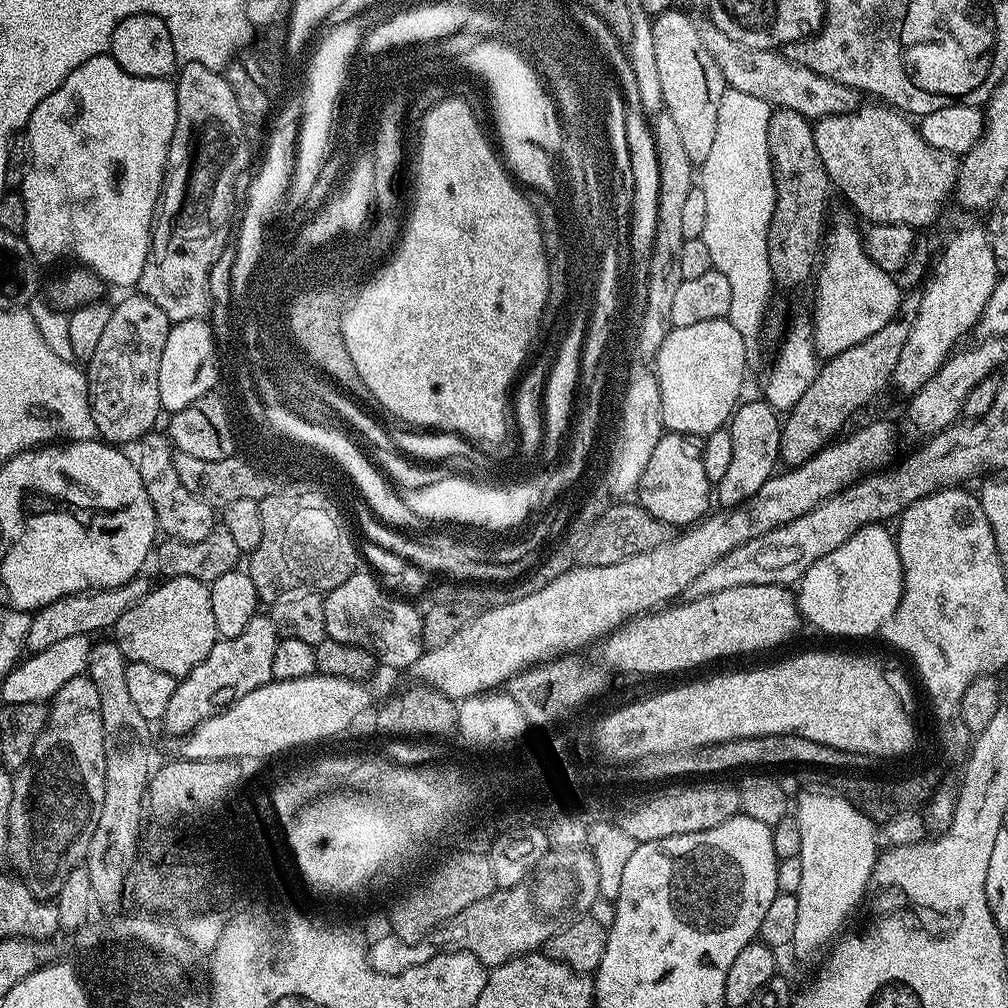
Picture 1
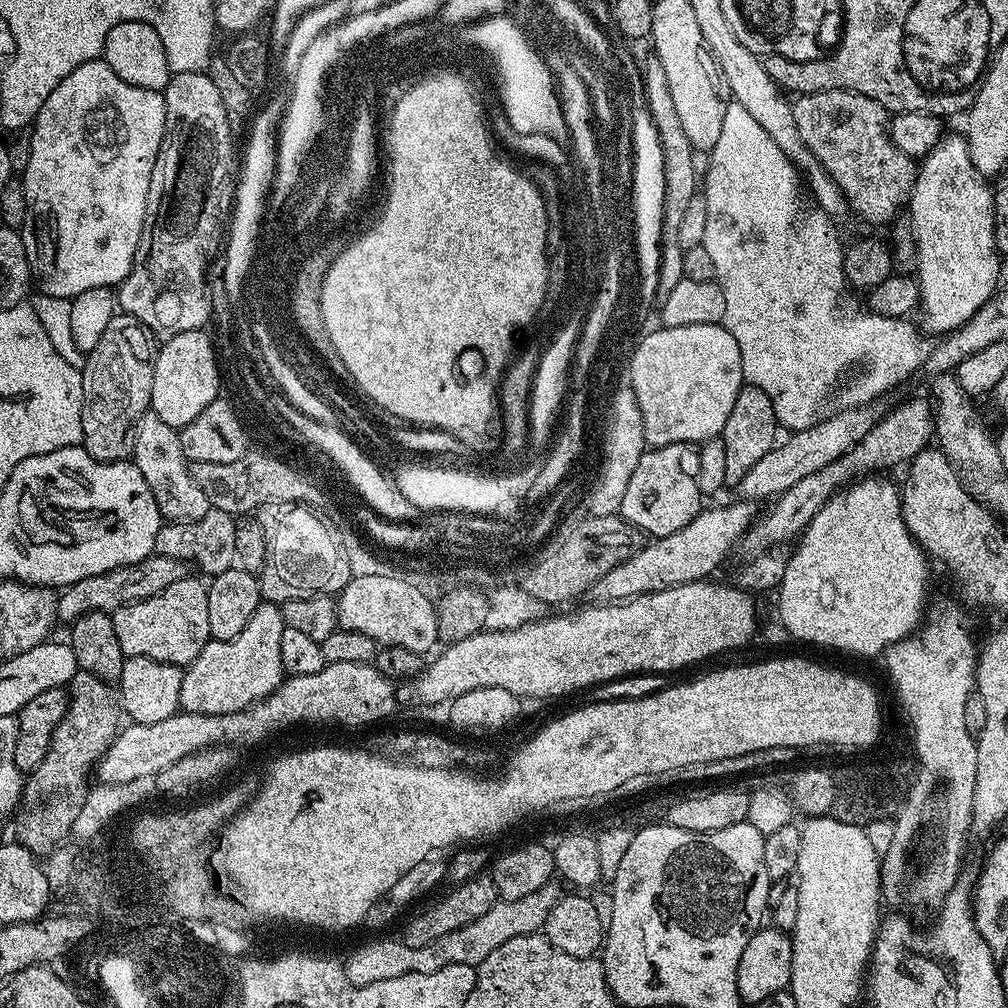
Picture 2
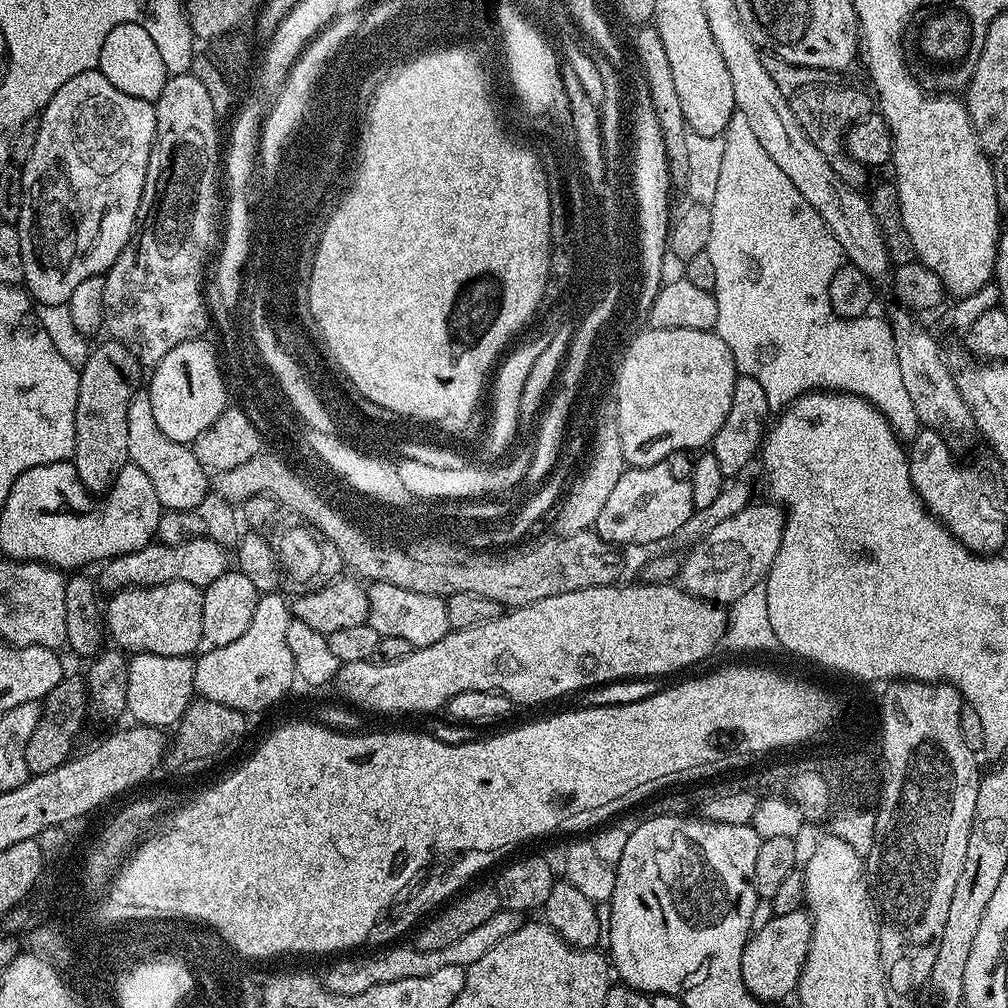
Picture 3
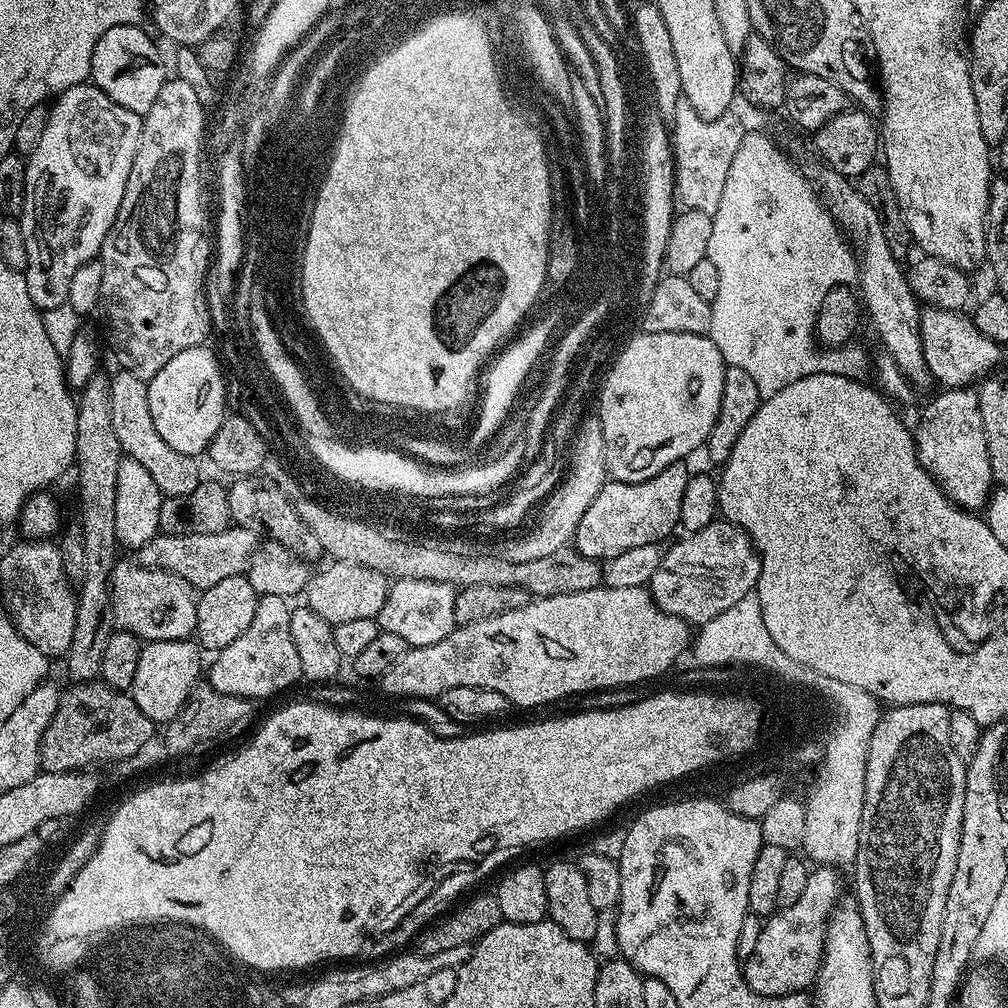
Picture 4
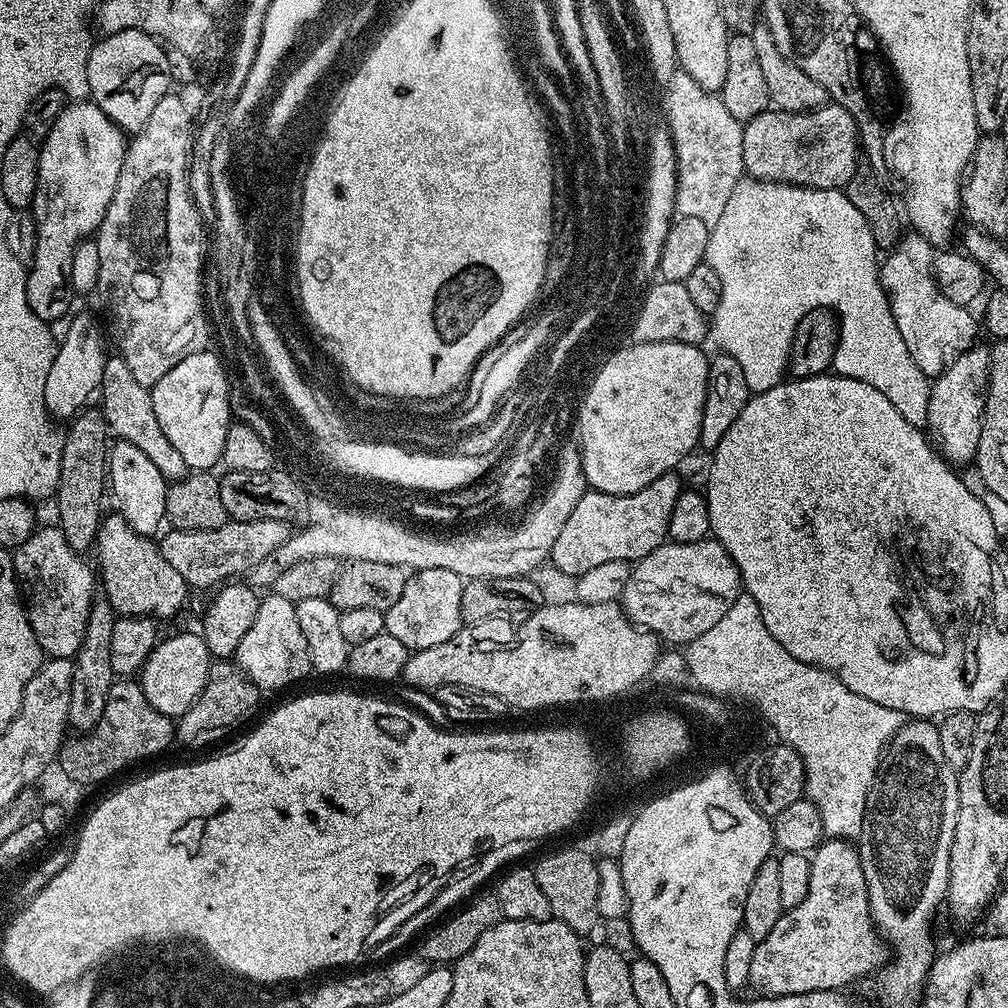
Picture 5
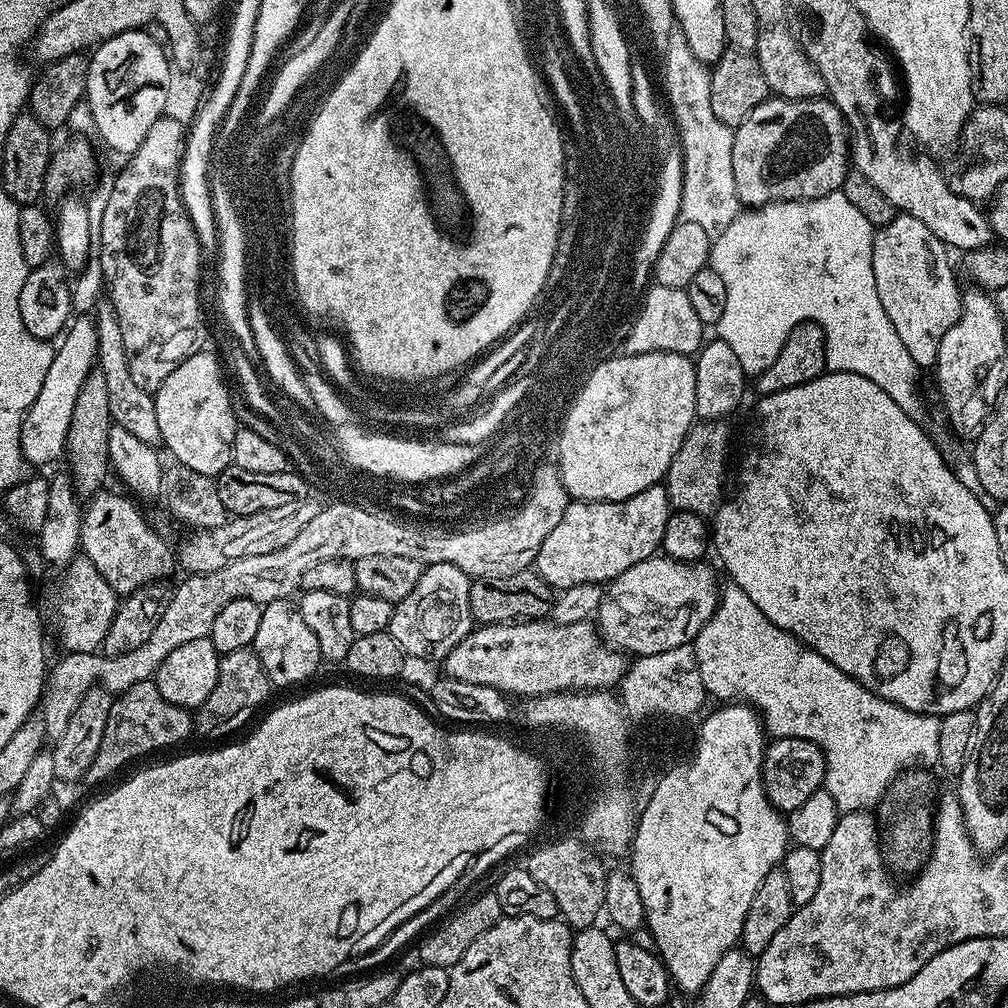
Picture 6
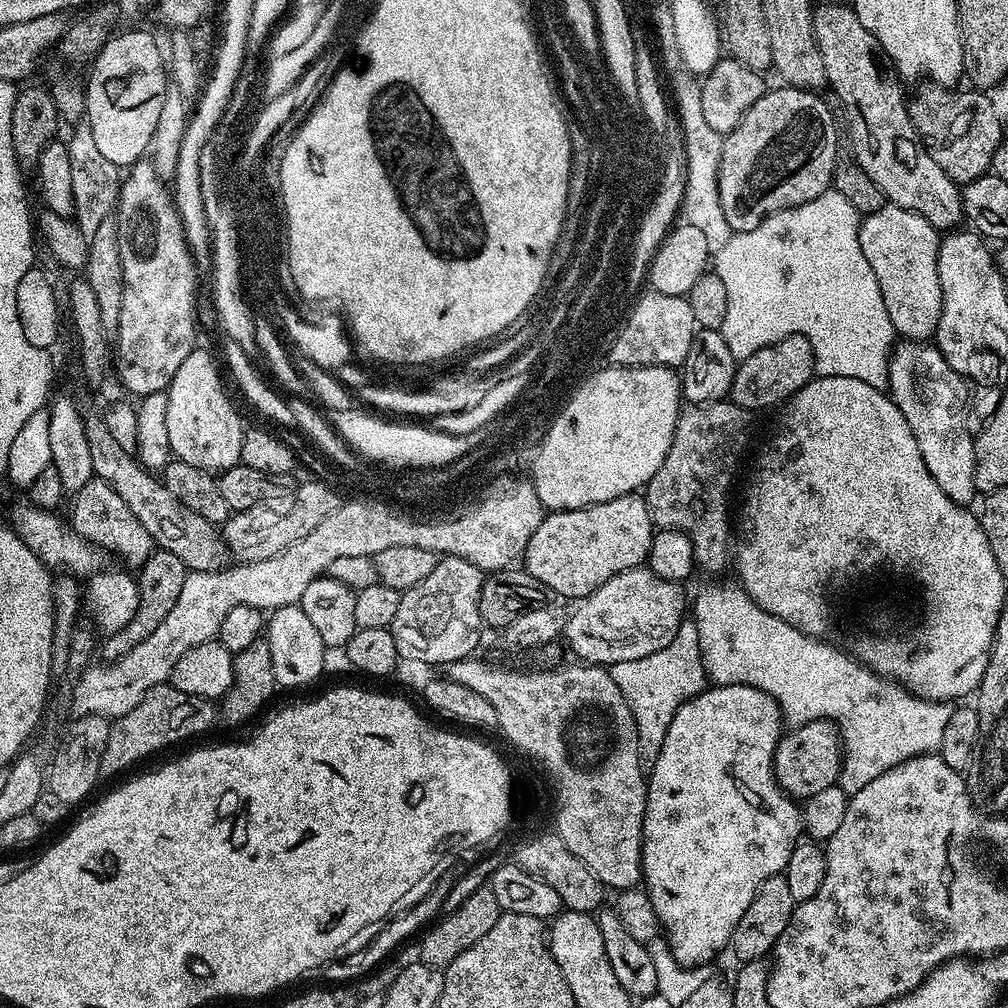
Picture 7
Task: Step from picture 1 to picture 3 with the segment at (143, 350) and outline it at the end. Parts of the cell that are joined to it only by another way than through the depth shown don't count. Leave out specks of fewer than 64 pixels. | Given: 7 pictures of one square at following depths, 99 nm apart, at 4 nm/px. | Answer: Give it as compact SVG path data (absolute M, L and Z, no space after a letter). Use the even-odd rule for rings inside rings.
M115 338L105 339L105 344L95 345L88 355L88 360L79 369L80 385L78 386L78 406L76 407L76 455L74 463L82 486L93 494L107 493L112 483L118 478L124 465L129 463L126 446L126 410L138 391L136 383L140 380L142 365L127 343Z

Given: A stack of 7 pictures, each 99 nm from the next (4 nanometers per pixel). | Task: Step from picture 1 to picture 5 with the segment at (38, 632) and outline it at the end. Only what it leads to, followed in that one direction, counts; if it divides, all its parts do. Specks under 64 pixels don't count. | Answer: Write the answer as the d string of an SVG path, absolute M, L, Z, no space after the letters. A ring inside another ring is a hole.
M229 520L218 526L218 530L178 530L172 528L159 537L160 553L178 574L187 582L189 589L212 588L223 585L233 578L240 578L243 574L251 573L258 562L262 562L282 542L286 542L290 535L290 525L277 520L255 520L242 522Z

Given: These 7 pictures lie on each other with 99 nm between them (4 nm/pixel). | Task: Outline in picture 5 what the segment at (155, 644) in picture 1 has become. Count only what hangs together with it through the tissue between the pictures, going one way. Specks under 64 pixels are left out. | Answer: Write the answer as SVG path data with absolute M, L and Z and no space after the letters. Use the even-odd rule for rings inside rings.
M119 514L103 517L96 535L95 556L95 563L102 577L103 595L108 597L117 617L172 616L190 595L190 589L182 574L178 574L178 570L174 570L174 566L170 566L170 562L162 558L159 543L155 539L138 534Z

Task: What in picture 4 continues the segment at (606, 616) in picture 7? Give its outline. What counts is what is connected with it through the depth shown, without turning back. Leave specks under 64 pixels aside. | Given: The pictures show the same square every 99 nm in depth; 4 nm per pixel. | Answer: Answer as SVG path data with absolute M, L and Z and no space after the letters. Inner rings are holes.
M723 518L683 538L663 553L661 564L654 570L650 591L653 602L666 614L682 618L690 626L699 626L710 622L710 618L718 618L722 610L730 610L738 598L755 589L760 554L751 536Z

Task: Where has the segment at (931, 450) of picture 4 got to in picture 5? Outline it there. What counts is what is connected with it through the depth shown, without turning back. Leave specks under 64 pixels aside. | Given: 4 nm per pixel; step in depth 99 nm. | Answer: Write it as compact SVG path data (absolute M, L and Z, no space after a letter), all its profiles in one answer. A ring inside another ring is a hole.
M973 346L967 352L959 353L944 371L931 381L927 431L940 455L949 462L972 462L976 459L978 438L982 434L984 398L988 391L990 367L989 349L980 347Z

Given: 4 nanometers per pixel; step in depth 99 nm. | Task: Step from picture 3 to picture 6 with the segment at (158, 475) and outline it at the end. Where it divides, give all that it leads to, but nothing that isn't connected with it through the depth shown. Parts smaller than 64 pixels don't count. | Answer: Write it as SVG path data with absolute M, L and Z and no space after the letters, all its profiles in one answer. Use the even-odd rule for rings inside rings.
M106 298L98 300L94 309L94 319L98 330L98 367L106 378L106 395L110 402L110 414L113 424L122 426L129 434L135 434L142 442L153 446L161 443L158 430L158 410L153 393L142 390L142 386L134 383L130 370L126 366L126 346L122 346L122 326L118 326L118 318L114 314L112 304Z

